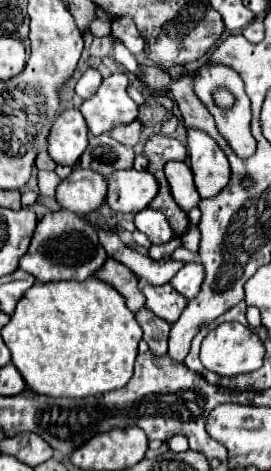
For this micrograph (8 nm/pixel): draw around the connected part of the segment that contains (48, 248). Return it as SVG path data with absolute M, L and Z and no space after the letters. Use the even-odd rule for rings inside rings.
M57 210L57 212L47 212L37 222L31 244L23 254L19 268L35 276L37 282L85 280L103 266L105 258L107 258L107 252L99 244L95 228L75 212Z

